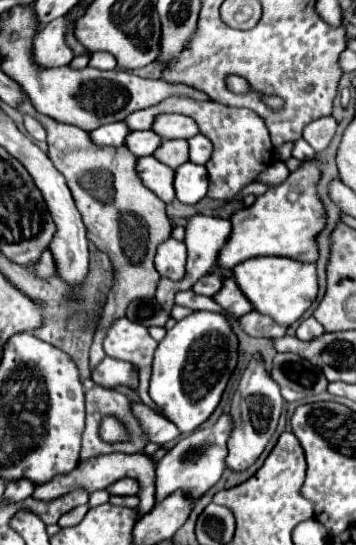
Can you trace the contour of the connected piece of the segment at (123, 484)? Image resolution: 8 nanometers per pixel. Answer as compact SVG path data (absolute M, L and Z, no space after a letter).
M121 478L117 482L113 482L111 486L107 486L109 494L119 494L119 496L129 496L129 494L137 494L139 484L131 478Z

